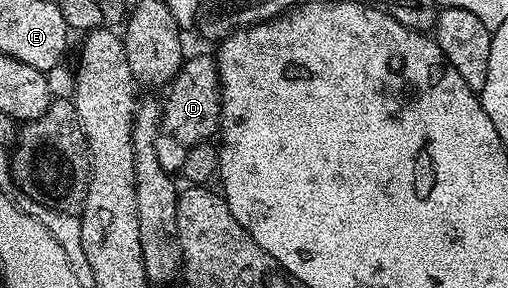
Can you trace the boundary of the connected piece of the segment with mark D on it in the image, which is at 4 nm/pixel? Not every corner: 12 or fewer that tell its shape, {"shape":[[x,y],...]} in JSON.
{"shape":[[189,55],[163,101],[158,162],[179,173],[194,146],[217,135],[220,74]]}

